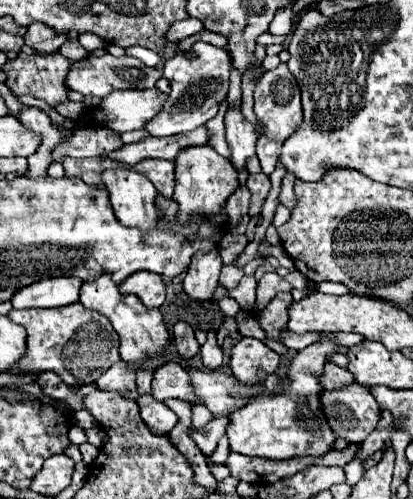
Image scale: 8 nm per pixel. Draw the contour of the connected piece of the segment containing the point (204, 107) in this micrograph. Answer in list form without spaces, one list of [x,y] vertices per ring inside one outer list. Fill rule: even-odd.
[[[196,41],[190,51],[176,49],[176,55],[166,61],[164,77],[170,81],[172,91],[170,91],[170,97],[168,97],[162,113],[158,113],[156,119],[148,121],[148,125],[146,125],[148,133],[154,137],[188,133],[188,131],[204,125],[218,113],[220,103],[228,95],[230,69],[232,69],[232,59],[228,57],[228,51],[214,47],[210,43],[204,43],[204,41]],[[190,51],[196,53],[196,57],[188,57]]]

